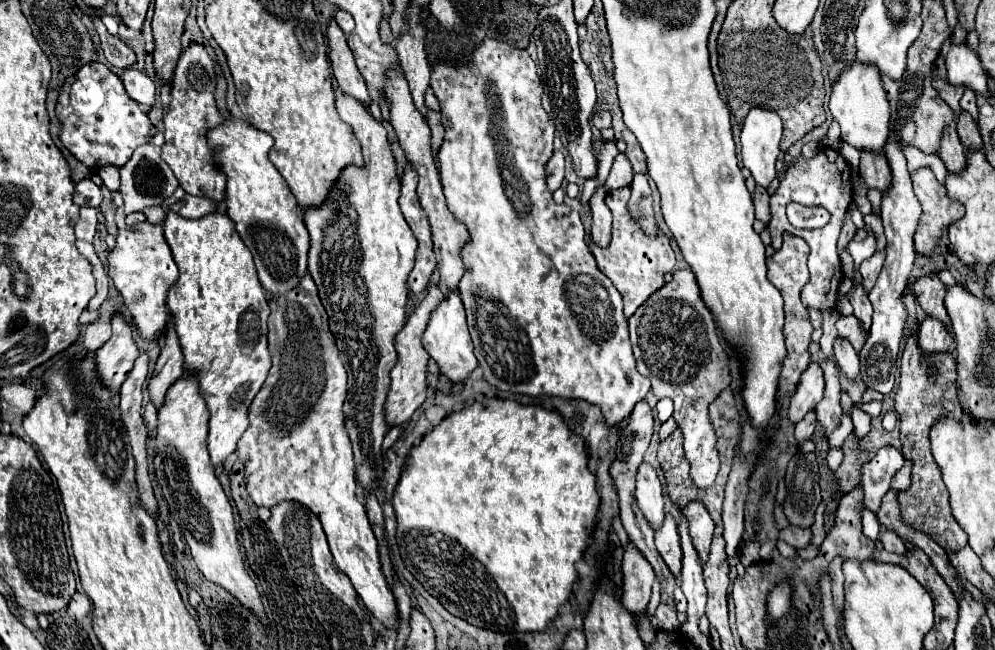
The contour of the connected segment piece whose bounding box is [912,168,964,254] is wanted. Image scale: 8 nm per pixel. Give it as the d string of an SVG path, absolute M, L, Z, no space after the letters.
M920 168L912 174L914 194L922 206L920 226L914 236L914 246L922 254L930 254L938 244L938 238L946 232L946 228L964 216L964 206L956 204L946 194L942 182L936 180L930 168Z

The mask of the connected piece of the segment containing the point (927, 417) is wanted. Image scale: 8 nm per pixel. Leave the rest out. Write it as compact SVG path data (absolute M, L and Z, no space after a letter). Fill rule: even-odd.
M912 328L910 336L906 338L906 346L902 352L902 370L900 370L900 384L896 390L896 414L900 418L900 440L902 440L902 454L912 462L912 486L906 492L898 492L900 496L900 510L902 520L916 530L932 536L942 548L946 550L962 550L968 544L968 536L964 536L962 528L956 524L950 504L948 504L948 490L944 488L940 468L934 462L930 452L930 428L936 422L938 414L944 416L962 416L962 408L958 402L956 392L956 364L954 354L928 354L918 348L918 338Z

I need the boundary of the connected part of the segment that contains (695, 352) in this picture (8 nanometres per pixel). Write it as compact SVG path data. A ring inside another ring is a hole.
M676 270L672 282L664 284L630 316L628 326L638 372L650 378L652 392L658 400L666 396L674 402L672 418L684 432L684 450L696 486L712 486L720 460L708 406L724 388L730 386L730 374L728 356L724 354L716 320L700 296L694 274L690 270Z

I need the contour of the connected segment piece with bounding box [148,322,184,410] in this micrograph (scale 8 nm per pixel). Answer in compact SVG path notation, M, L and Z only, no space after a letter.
M170 322L166 336L164 336L164 346L162 346L160 358L156 362L154 374L148 384L150 400L156 410L160 410L160 404L164 404L164 396L166 396L168 388L182 376L182 372L184 372L182 362L184 362L184 356L182 356L176 332L174 332L174 326Z

